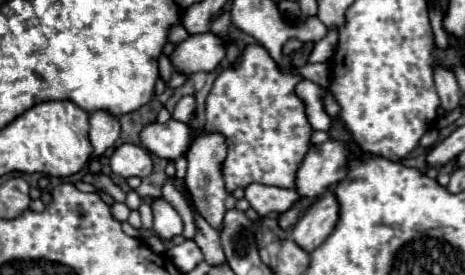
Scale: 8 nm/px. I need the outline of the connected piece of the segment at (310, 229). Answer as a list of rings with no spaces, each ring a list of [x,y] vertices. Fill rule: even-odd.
[[[328,189],[294,225],[292,239],[312,253],[320,243],[324,243],[324,239],[328,239],[328,231],[332,231],[332,227],[336,227],[336,195]]]

